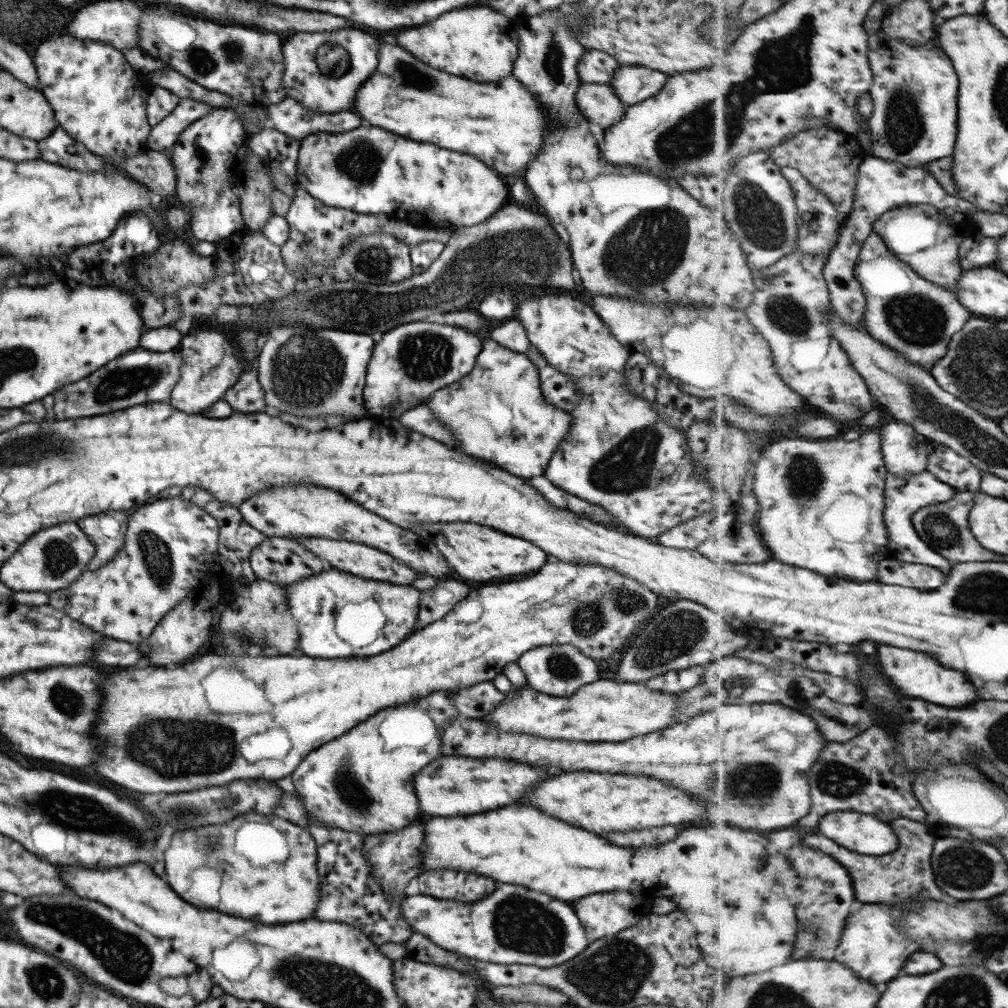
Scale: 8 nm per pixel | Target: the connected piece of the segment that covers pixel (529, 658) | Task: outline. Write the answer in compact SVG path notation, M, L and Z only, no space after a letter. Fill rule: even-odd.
M549 644L526 650L517 660L526 684L549 696L571 696L577 688L597 680L597 663L569 644Z

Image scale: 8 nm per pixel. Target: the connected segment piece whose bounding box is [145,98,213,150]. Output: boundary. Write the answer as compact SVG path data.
M179 99L176 107L161 122L150 127L150 133L146 138L146 150L169 149L180 132L212 109L212 106L195 99Z

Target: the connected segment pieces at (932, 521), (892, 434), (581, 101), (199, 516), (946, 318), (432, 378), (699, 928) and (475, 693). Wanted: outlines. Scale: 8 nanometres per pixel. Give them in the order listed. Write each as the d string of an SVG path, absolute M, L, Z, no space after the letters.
M956 488L956 491L957 494L951 500L930 504L913 515L913 522L919 536L930 544L935 552L943 554L947 560L950 560L953 566L963 562L989 562L995 561L995 558L1007 558L985 548L971 530L970 512L974 508L976 492L959 488Z
M888 416L879 431L888 472L906 478L928 470L931 441L917 433L915 428Z
M608 84L578 85L575 96L576 108L587 121L600 126L603 131L612 124L619 122L625 114L624 106L613 95L613 89Z
M174 496L155 499L129 512L124 533L120 549L107 564L92 572L85 570L67 588L48 593L48 605L113 640L141 642L151 634L165 613L186 598L193 586L208 578L213 569L211 555L218 545L218 526L210 514Z
M873 231L862 246L856 276L863 286L867 312L863 327L893 350L901 352L911 364L931 370L949 351L951 339L971 320L971 312L958 300L955 292L920 276L886 245Z
M411 322L385 332L373 350L366 367L362 390L366 412L383 418L397 419L398 415L423 404L432 392L463 378L475 365L481 351L479 334L469 334L463 328L434 322Z
M503 806L503 808L497 808L497 810L491 810L491 812L483 812L483 814L475 814L475 816L457 816L457 818L433 818L429 822L425 822L423 825L423 844L420 844L418 854L418 868L421 871L425 870L439 870L439 868L447 868L447 870L459 870L459 872L473 872L473 874L481 874L481 876L489 876L497 882L503 882L503 884L517 884L517 886L525 886L529 890L537 890L537 892L543 892L547 896L551 896L555 900L575 900L575 898L583 898L583 896L589 896L589 894L601 894L601 892L627 892L631 896L639 896L641 900L645 900L645 904L649 906L649 912L645 912L645 915L651 913L651 906L653 906L653 900L657 898L671 898L675 904L677 904L677 910L685 910L689 920L694 924L697 944L701 956L703 956L703 962L707 966L711 966L713 970L717 972L727 972L731 978L735 976L749 976L749 974L759 974L759 972L765 972L765 970L771 970L775 966L781 966L781 964L787 964L791 962L791 954L793 954L793 948L795 948L795 940L797 940L797 930L799 930L799 920L793 918L793 910L795 910L795 904L799 902L799 888L801 888L801 879L794 868L785 868L785 876L765 876L763 872L765 870L773 870L777 864L773 862L773 844L769 842L767 834L761 834L757 831L745 831L743 828L723 826L723 825L705 825L705 824L693 824L681 826L683 832L679 832L675 840L667 842L665 846L657 846L657 848L645 848L645 850L635 850L633 852L633 860L631 860L631 850L629 848L617 848L617 846L611 846L609 842L605 842L603 838L595 836L595 834L589 834L585 830L579 830L579 828L573 828L569 824L563 824L559 820L553 820L551 816L545 816L533 808L525 808L525 806L517 806L517 808L509 808L509 806Z
M485 681L454 690L452 705L459 714L467 718L481 718L483 714L492 712L505 699L506 693L499 692L492 681Z

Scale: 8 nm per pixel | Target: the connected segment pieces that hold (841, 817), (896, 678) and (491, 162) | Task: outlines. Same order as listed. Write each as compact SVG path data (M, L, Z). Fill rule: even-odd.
M845 811L826 814L819 830L831 840L837 840L841 846L867 856L881 856L899 846L899 837L890 823L871 814Z
M876 645L878 661L882 672L907 697L913 699L929 700L941 706L969 706L977 700L977 690L965 676L965 672L941 666L934 656L924 652L897 648L889 645Z
M383 44L383 54L379 54L379 62L374 70L375 72L371 72L371 76L359 86L355 94L355 102L351 108L353 113L367 120L371 126L389 130L409 140L469 153L483 161L487 168L491 168L499 176L525 168L540 149L545 132L550 129L542 104L511 74L502 78L501 82L477 84L462 76L453 76L438 68L429 68L428 64L417 60L399 46L389 44Z

